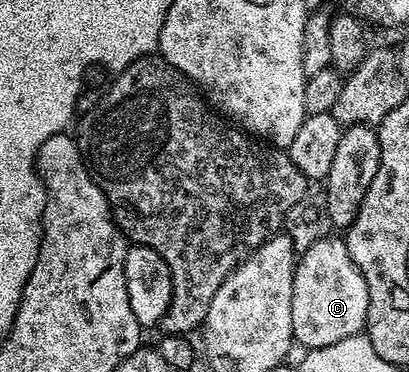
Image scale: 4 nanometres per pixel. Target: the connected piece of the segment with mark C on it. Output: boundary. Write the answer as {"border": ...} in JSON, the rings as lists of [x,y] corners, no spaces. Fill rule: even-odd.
{"border":[[[329,236],[310,244],[299,255],[292,274],[292,337],[308,350],[326,348],[354,336],[368,321],[366,280],[354,264],[343,237]]]}

